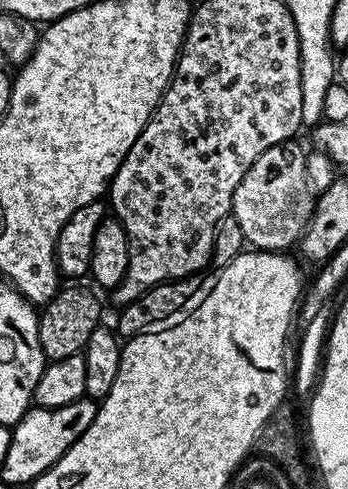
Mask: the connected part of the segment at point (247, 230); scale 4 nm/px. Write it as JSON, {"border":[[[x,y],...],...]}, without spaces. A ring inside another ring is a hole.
{"border":[[[287,141],[280,147],[273,147],[260,153],[260,157],[252,161],[252,169],[248,169],[240,185],[236,185],[236,193],[232,197],[230,209],[236,217],[236,225],[240,225],[240,233],[244,233],[246,243],[251,248],[282,253],[290,249],[286,247],[292,246],[293,243],[295,246],[306,232],[316,202],[316,195],[308,185],[308,176],[305,172],[306,157],[307,152],[302,151],[298,141]]]}

